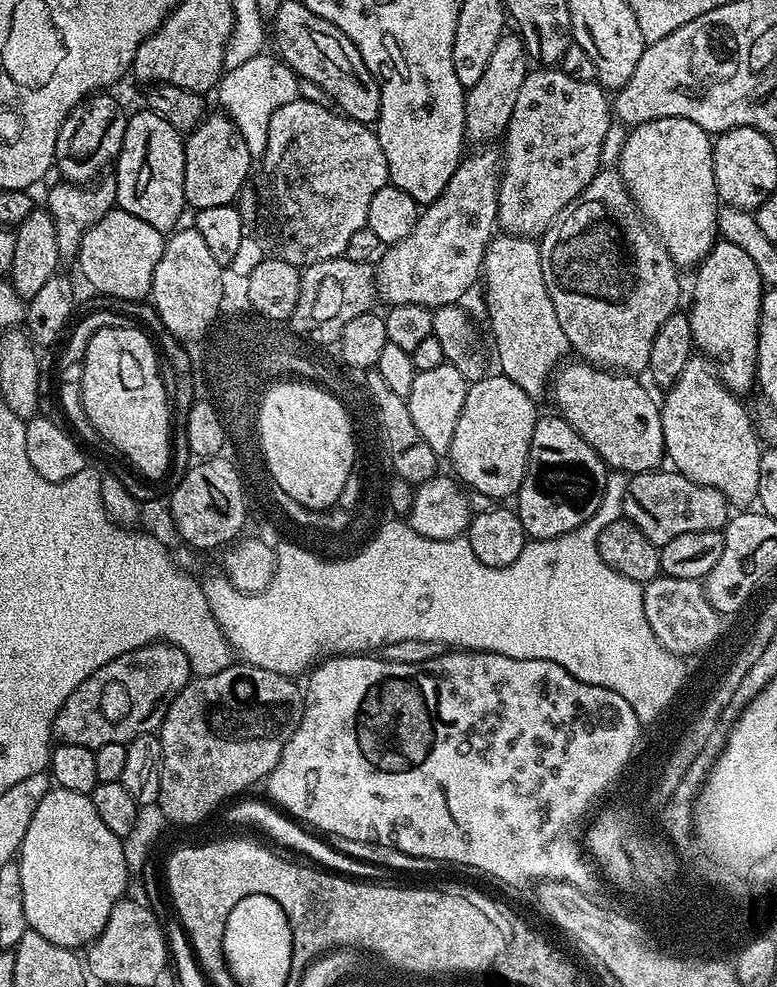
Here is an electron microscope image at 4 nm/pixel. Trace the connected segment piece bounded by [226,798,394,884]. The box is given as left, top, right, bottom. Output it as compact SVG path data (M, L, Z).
M240 798L235 802L229 803L227 805L226 811L228 811L228 820L232 824L237 824L240 828L257 828L261 832L259 835L261 837L267 838L273 845L279 846L281 849L289 848L292 852L301 852L304 857L309 861L315 862L321 869L331 870L333 873L339 874L341 876L349 877L353 880L359 880L361 882L367 882L370 884L392 884L394 878L392 878L392 872L388 868L383 868L380 864L367 864L364 860L355 860L352 856L347 856L344 852L339 852L336 848L331 848L330 845L324 841L324 838L321 838L315 831L309 830L305 825L295 821L287 812L276 807L275 804L269 802L267 799L261 798L261 800L244 800L248 798Z

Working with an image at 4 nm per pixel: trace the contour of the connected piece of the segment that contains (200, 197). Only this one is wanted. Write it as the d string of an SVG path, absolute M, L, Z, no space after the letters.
M225 114L205 115L197 128L187 133L184 142L184 203L189 209L206 206L226 206L245 191L248 171L254 168L254 158L246 148L245 139Z

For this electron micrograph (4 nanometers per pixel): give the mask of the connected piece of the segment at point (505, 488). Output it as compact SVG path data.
M487 374L469 383L447 459L452 460L451 471L461 485L500 502L503 496L512 498L519 493L524 475L528 472L528 455L538 419L538 404L528 397L526 390L518 390L510 378L503 374L495 375Z

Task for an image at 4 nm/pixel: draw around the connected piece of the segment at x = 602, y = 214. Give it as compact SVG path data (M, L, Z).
M601 170L597 172L590 186L586 186L586 190L582 190L582 194L578 194L578 198L574 198L574 202L570 202L570 206L566 206L566 210L562 210L558 218L554 218L551 226L544 231L543 236L539 237L538 243L542 258L542 278L546 278L546 290L550 294L550 302L554 302L554 314L558 314L558 322L562 325L563 332L566 333L569 349L573 353L577 352L580 355L577 357L581 361L594 364L597 368L607 368L625 374L643 373L650 362L650 346L654 346L654 334L658 334L658 326L662 326L662 322L666 322L670 314L678 311L679 304L676 303L680 300L680 280L676 277L678 275L676 264L660 243L655 231L640 215L640 209L637 208L632 195L628 193L628 186L620 177L619 171Z

